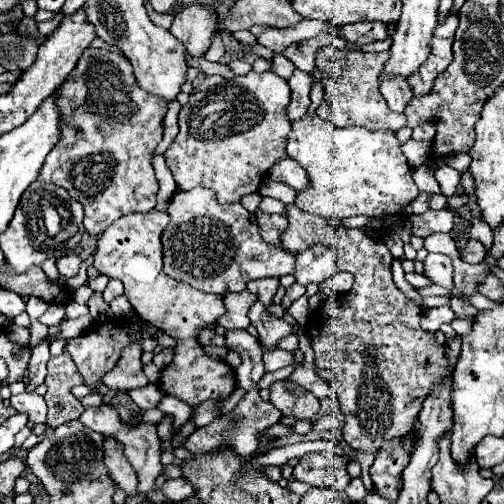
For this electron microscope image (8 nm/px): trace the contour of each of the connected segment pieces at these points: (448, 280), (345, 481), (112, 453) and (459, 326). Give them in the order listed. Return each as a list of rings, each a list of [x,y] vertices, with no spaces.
[[[428,254],[424,260],[426,276],[444,288],[452,288],[452,260],[446,254]]]
[[[310,452],[300,458],[298,466],[294,468],[294,478],[308,482],[310,486],[344,490],[350,484],[346,466],[348,462],[332,452]]]
[[[114,438],[104,440],[104,464],[108,468],[108,476],[114,480],[114,484],[120,490],[124,490],[128,496],[132,496],[132,494],[136,494],[138,480],[136,480],[134,468],[126,462],[122,450],[124,448]]]
[[[473,316],[466,318],[455,318],[451,323],[452,328],[459,336],[465,336],[472,330]]]

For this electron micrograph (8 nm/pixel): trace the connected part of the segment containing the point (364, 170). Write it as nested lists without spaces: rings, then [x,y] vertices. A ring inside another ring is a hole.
[[[304,116],[292,124],[286,152],[310,176],[312,186],[296,196],[296,206],[322,218],[400,214],[418,196],[412,168],[392,130],[366,130],[360,126],[336,128],[322,118]]]

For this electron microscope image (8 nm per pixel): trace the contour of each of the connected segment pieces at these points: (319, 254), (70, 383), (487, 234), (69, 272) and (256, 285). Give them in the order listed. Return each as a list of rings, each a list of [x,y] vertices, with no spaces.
[[[312,246],[296,256],[296,282],[306,286],[310,282],[322,284],[336,272],[336,254],[324,246]]]
[[[68,352],[48,360],[48,376],[44,380],[48,388],[48,392],[44,394],[44,400],[48,404],[48,428],[76,420],[84,412],[84,406],[72,394],[72,388],[82,382],[84,378],[80,376]]]
[[[478,207],[478,212],[473,213],[472,227],[468,233],[468,239],[476,239],[486,246],[487,252],[493,244],[493,234],[490,227],[481,219],[480,210]]]
[[[66,254],[66,256],[62,256],[62,258],[58,260],[58,272],[60,272],[62,276],[66,276],[66,278],[72,278],[72,276],[78,274],[80,262],[82,262],[80,256],[76,256],[76,254]]]
[[[262,278],[262,280],[256,280],[256,282],[250,282],[248,284],[248,292],[252,294],[258,294],[258,300],[264,302],[264,304],[270,304],[272,302],[272,296],[276,294],[278,290],[278,278]]]

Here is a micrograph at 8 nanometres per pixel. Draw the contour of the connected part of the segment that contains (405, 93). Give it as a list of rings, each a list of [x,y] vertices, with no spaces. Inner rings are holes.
[[[384,82],[380,86],[380,92],[382,92],[384,100],[388,102],[388,108],[398,114],[404,114],[404,108],[408,106],[408,102],[414,96],[408,82]]]

